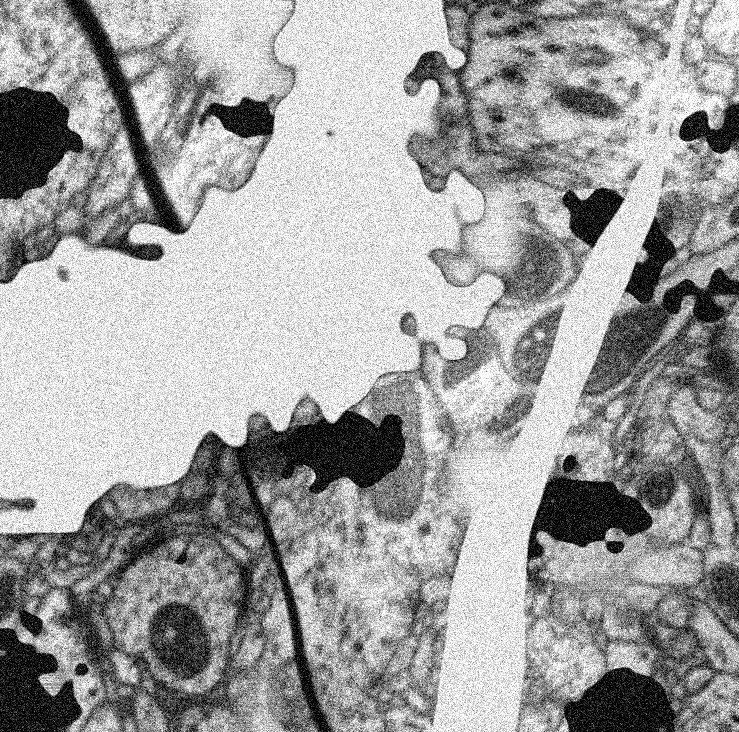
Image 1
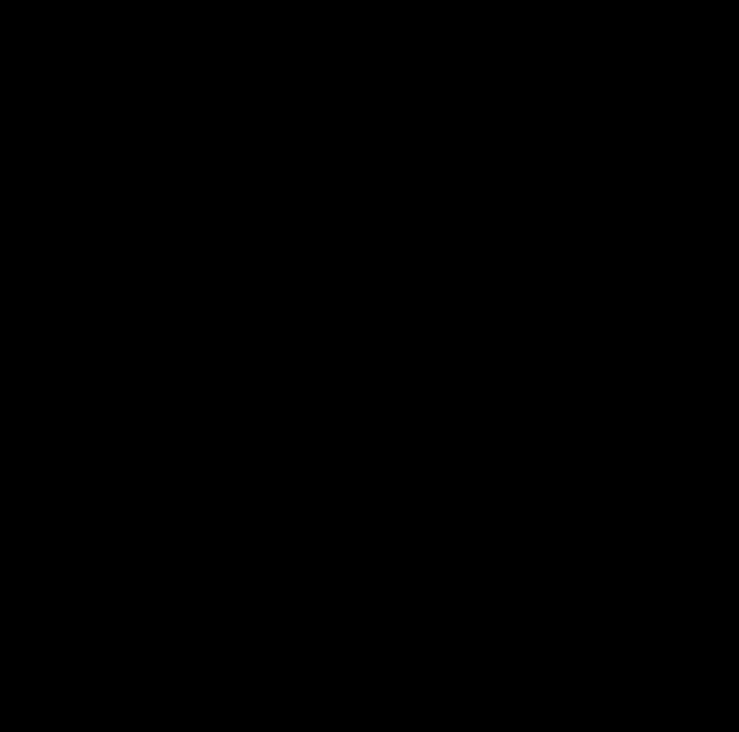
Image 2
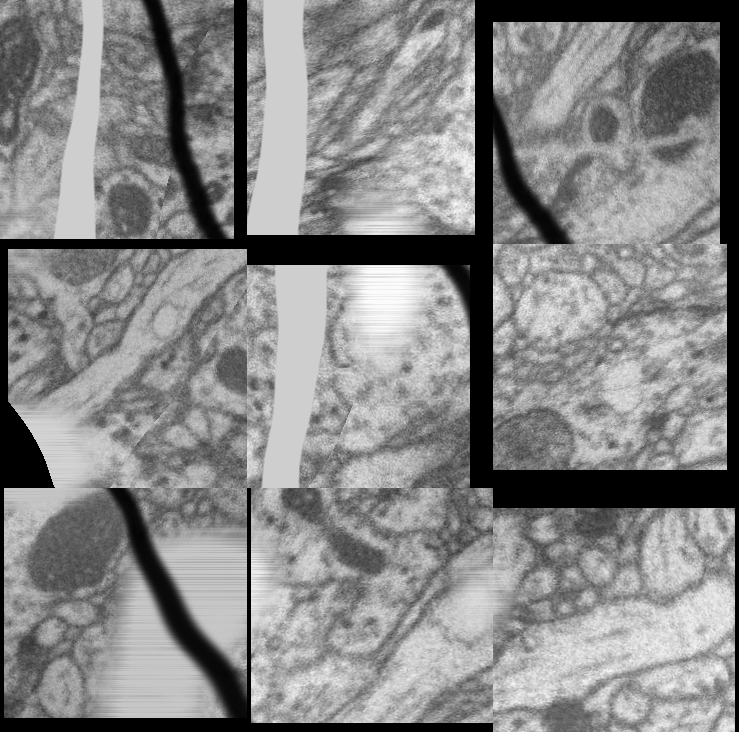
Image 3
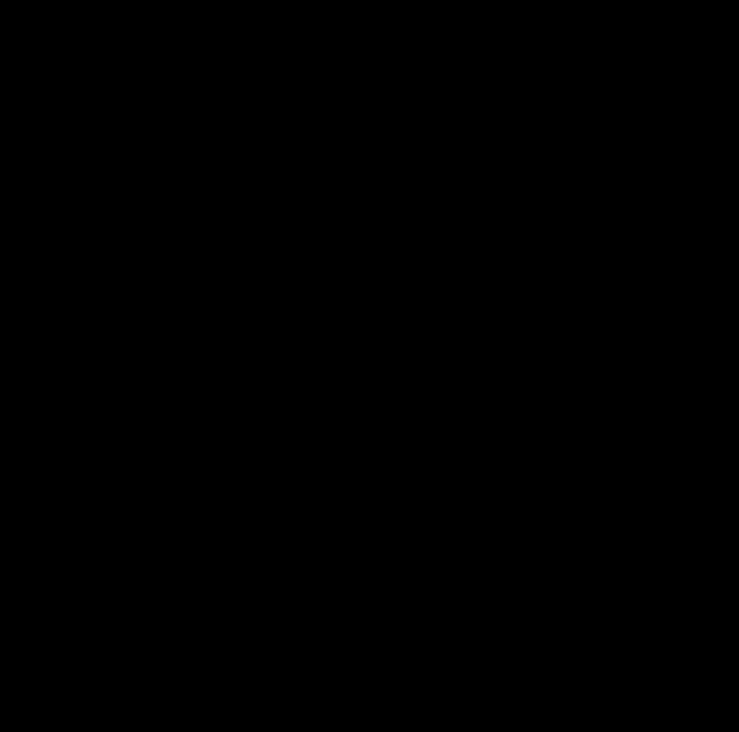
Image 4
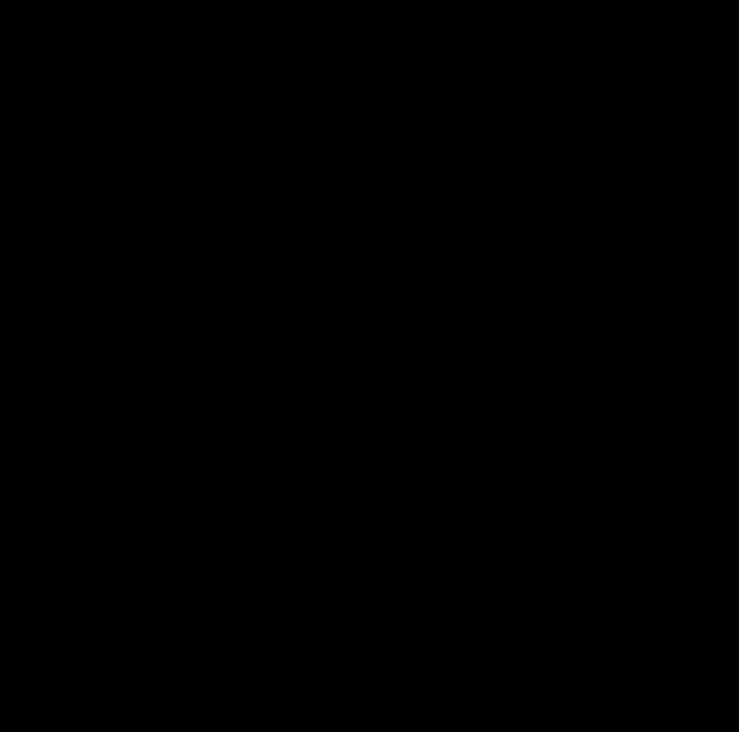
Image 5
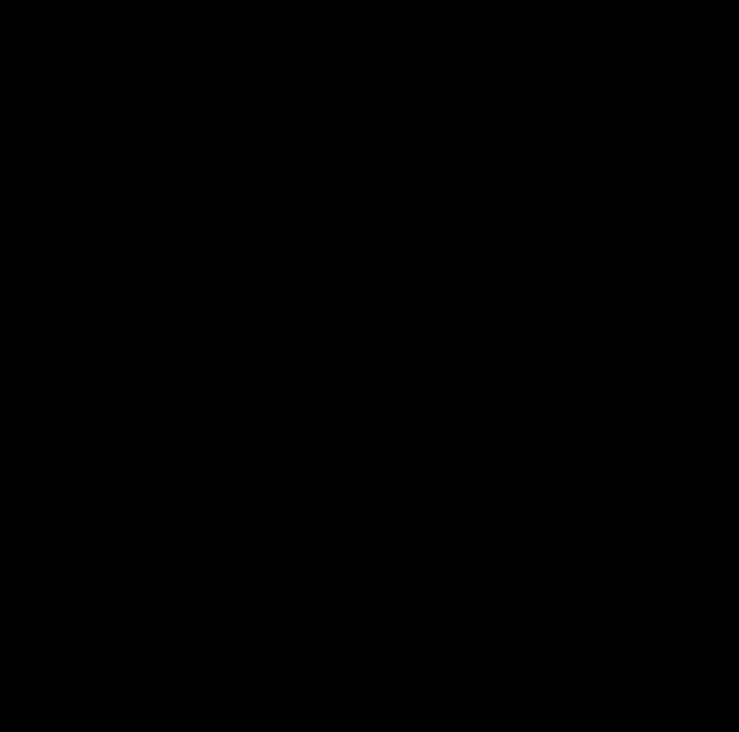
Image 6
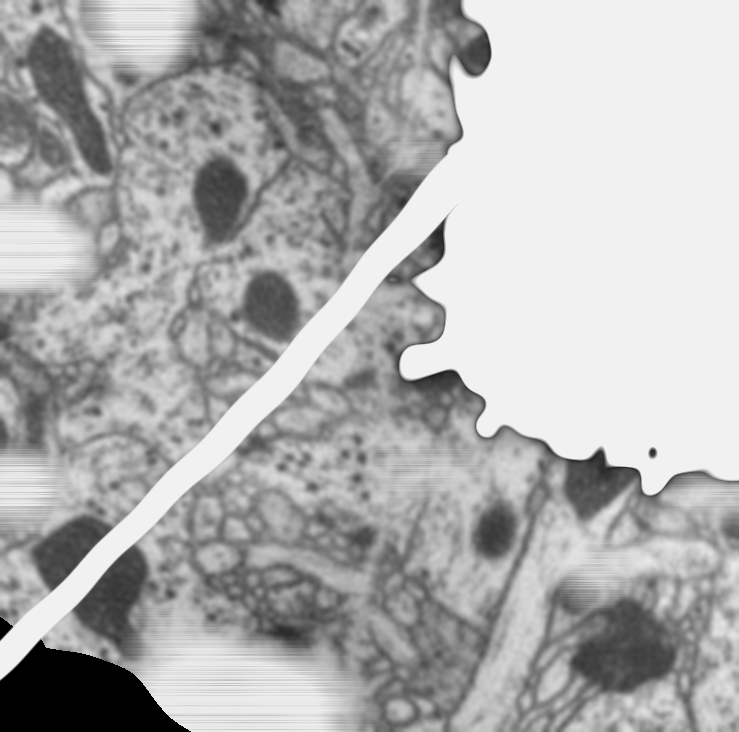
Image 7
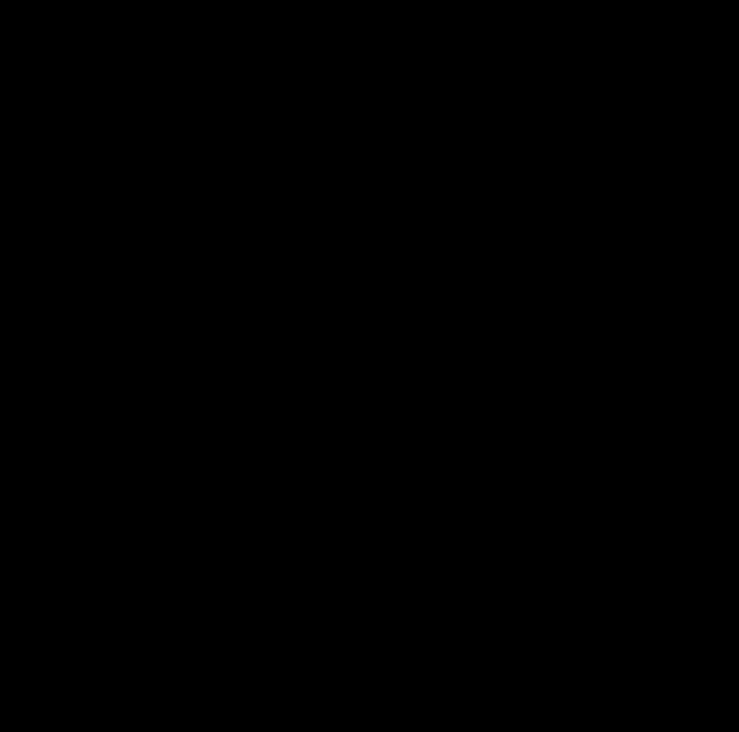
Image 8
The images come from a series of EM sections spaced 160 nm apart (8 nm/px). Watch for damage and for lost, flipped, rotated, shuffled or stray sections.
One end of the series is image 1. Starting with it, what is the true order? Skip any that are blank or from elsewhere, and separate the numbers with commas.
1, 3, 7

